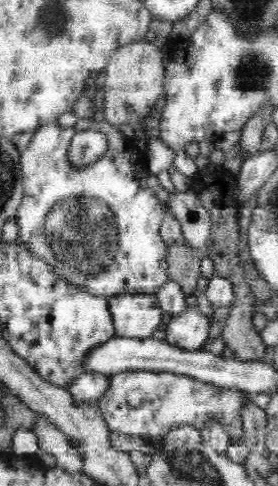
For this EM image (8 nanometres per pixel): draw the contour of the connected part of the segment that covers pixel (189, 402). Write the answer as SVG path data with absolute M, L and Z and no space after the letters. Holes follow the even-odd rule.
M138 370L112 375L111 388L105 391L103 398L97 399L96 403L108 429L119 434L155 438L181 425L200 429L205 423L215 419L229 431L231 442L241 442L245 430L240 410L245 401L251 401L251 395L239 388L221 388L184 374ZM130 390L139 390L145 394L145 401L132 409L126 398Z

